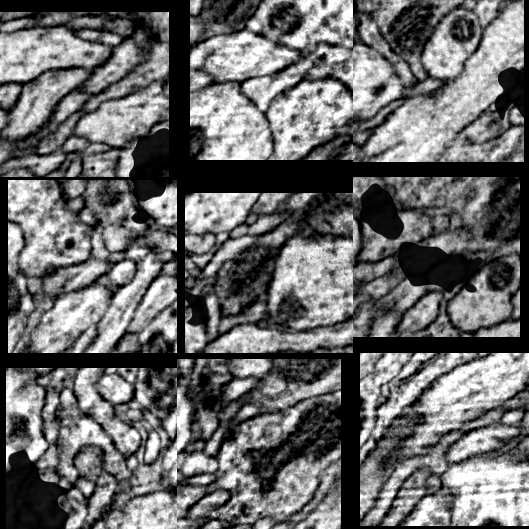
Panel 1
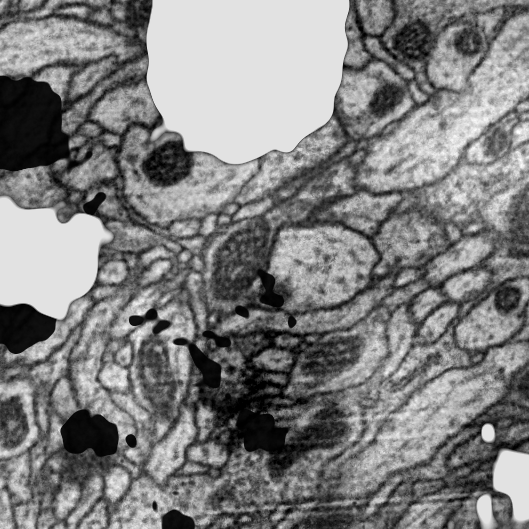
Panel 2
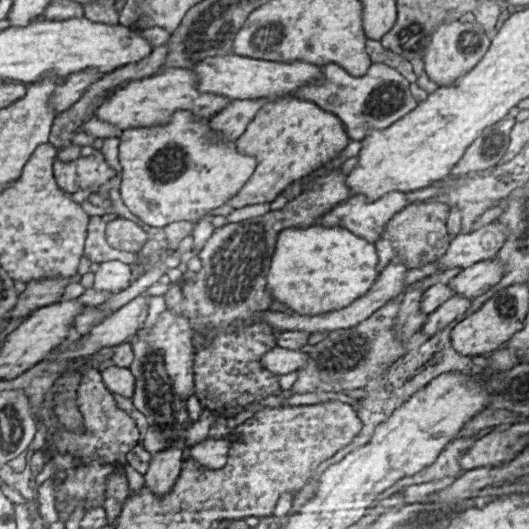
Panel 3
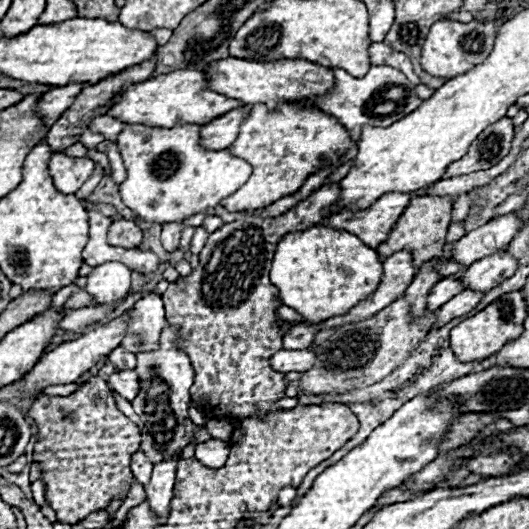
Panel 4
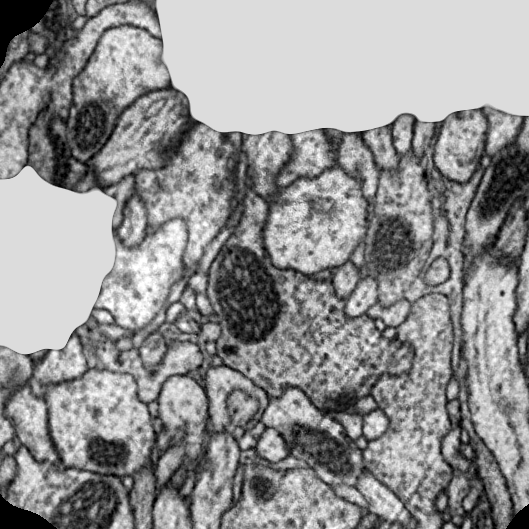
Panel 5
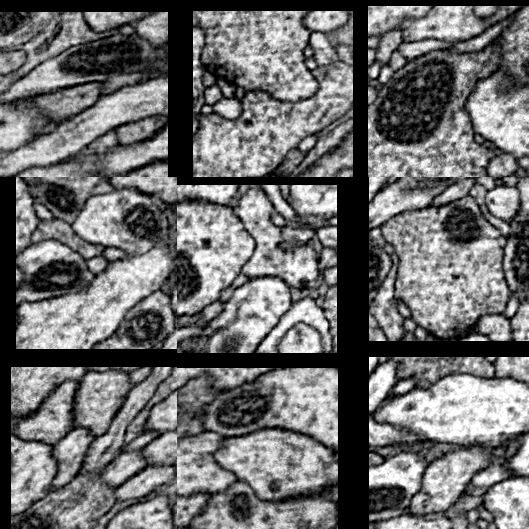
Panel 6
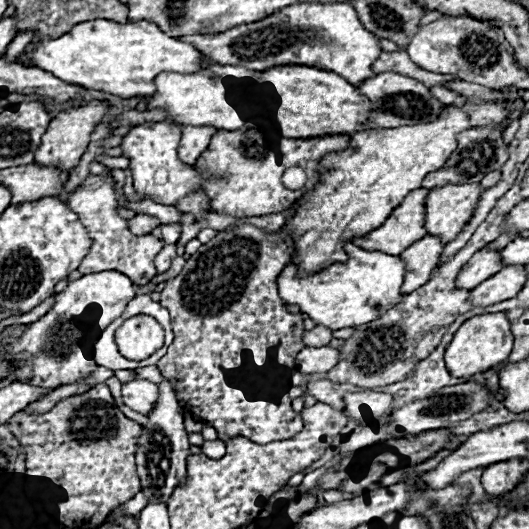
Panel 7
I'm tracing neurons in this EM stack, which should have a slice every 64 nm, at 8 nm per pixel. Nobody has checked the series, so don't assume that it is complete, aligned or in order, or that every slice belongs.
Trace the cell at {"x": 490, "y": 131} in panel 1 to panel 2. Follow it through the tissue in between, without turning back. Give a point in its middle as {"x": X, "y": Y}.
{"x": 495, "y": 143}

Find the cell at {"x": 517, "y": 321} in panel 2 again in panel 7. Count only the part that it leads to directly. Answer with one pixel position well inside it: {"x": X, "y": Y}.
{"x": 476, "y": 347}

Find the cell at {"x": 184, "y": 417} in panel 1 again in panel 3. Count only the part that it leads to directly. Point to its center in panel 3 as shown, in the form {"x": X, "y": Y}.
{"x": 165, "y": 467}

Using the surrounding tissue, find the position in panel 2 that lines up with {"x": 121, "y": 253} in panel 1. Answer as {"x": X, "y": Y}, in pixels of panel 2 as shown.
{"x": 113, "y": 250}

